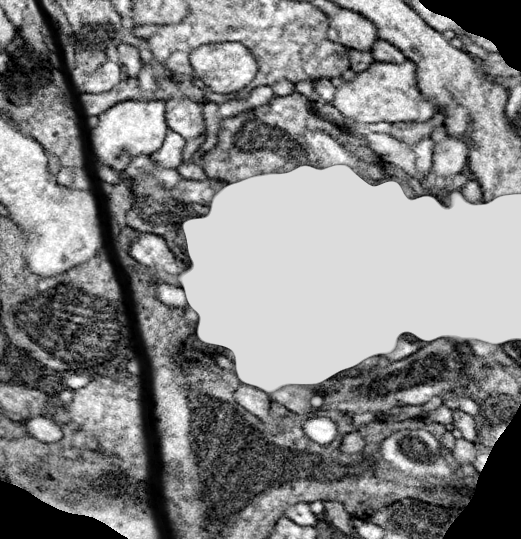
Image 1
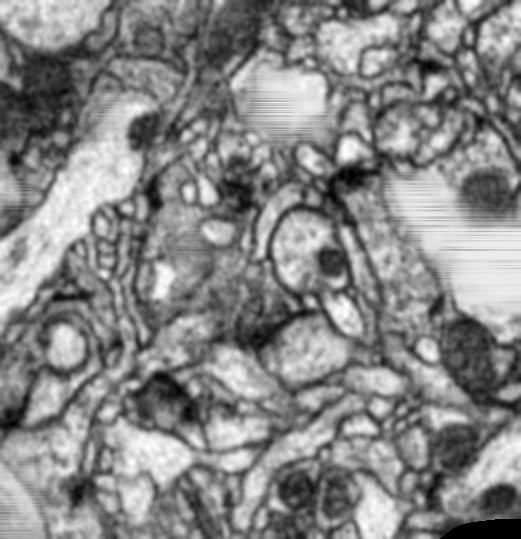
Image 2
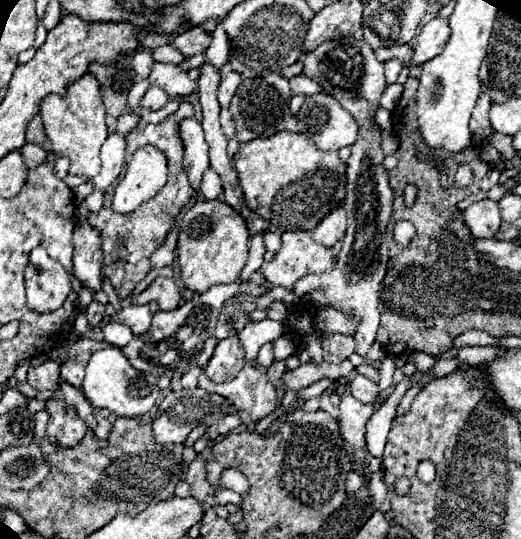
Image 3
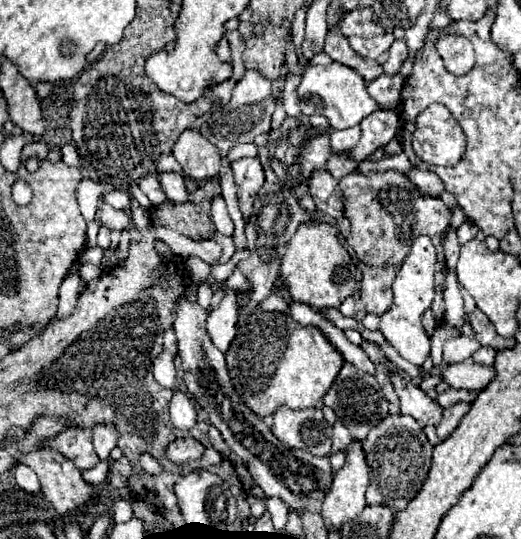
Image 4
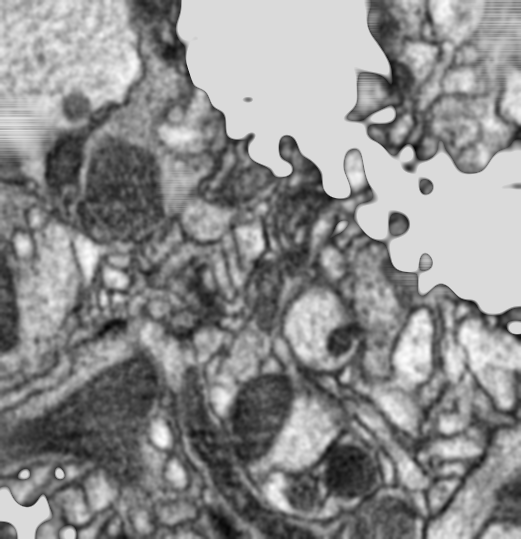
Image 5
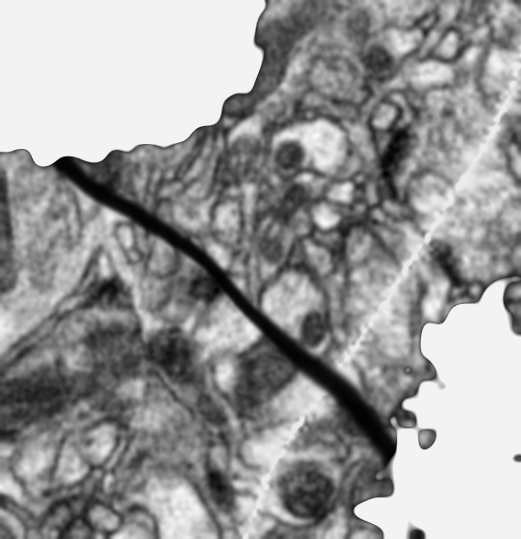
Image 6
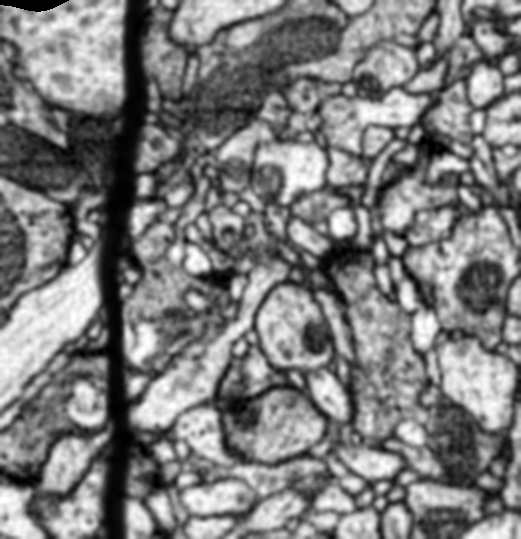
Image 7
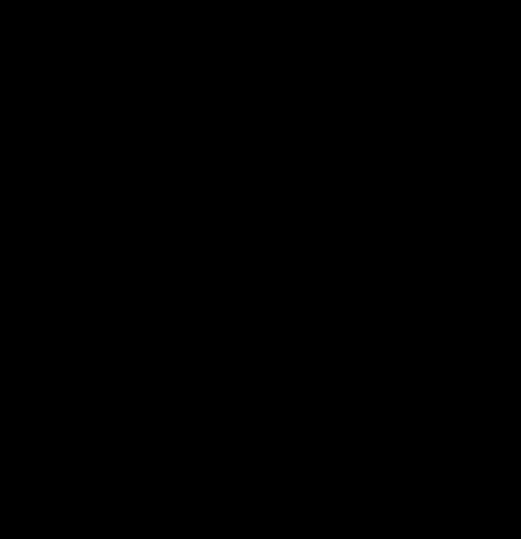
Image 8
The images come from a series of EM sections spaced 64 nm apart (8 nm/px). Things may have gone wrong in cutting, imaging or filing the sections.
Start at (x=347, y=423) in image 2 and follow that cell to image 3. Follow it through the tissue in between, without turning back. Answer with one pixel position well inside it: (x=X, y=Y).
(x=228, y=86)

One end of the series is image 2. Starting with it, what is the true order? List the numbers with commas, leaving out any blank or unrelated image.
2, 7, 6, 3, 5, 4, 1

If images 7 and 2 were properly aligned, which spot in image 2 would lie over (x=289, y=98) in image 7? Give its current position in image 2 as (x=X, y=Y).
(x=289, y=25)

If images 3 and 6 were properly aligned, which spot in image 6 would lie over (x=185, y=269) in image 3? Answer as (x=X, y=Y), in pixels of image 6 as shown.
(x=306, y=285)

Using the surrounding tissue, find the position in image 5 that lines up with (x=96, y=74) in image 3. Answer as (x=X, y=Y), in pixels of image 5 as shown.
(x=508, y=415)

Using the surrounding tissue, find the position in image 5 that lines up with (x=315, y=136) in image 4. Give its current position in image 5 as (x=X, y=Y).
(x=319, y=204)

